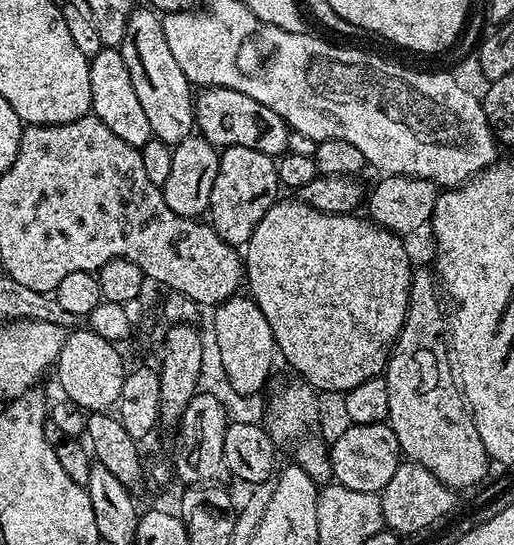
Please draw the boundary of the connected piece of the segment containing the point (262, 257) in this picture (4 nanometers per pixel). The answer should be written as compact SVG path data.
M292 201L292 203L275 202L261 217L261 225L253 229L253 237L245 245L245 287L250 298L255 300L255 304L265 313L265 321L269 321L269 329L273 329L273 337L278 354L296 371L298 378L306 383L308 387L315 388L316 392L339 391L345 393L353 389L353 385L361 385L361 381L369 381L373 377L383 375L387 370L387 362L391 356L391 351L395 347L397 337L401 333L401 325L405 325L405 313L409 305L409 285L413 274L411 259L407 256L407 247L402 238L394 231L384 231L382 227L376 225L370 218L358 219L358 214L330 215L321 213L309 205Z

